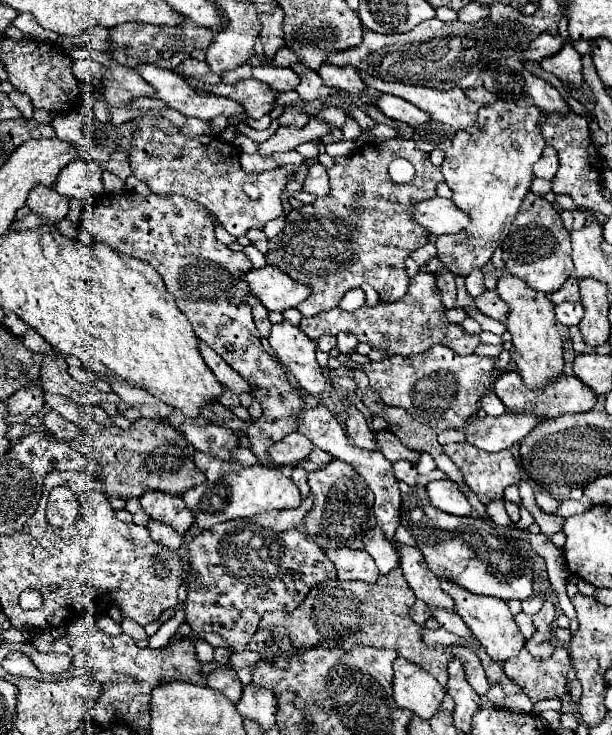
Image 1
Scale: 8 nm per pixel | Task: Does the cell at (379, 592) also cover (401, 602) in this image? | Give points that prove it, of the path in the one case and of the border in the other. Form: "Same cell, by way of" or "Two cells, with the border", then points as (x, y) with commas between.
Same cell, by way of (392, 590)

